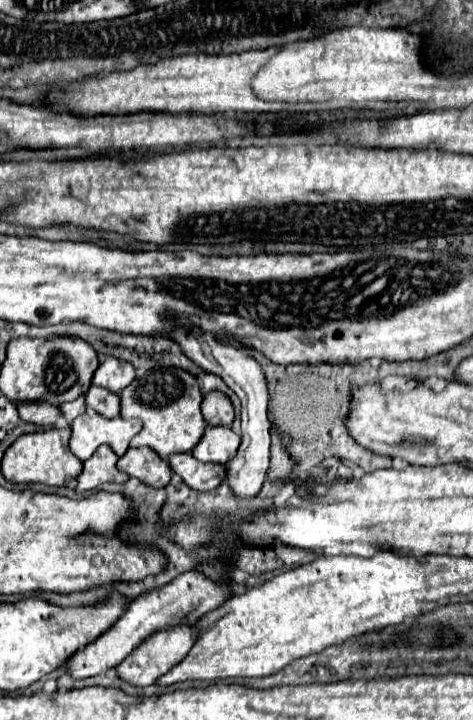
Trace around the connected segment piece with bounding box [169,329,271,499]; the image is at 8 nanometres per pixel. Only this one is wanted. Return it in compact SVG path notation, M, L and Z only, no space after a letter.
M173 329L169 339L173 339L181 351L195 361L201 369L207 373L219 375L229 389L237 393L241 399L241 447L237 455L225 463L227 467L227 483L231 487L231 493L239 499L251 499L255 497L263 483L265 483L265 473L269 469L269 445L271 445L271 435L269 435L269 419L267 419L267 403L269 403L269 393L267 393L267 381L263 367L247 355L245 349L241 347L231 347L221 343L215 335L203 333L201 329Z

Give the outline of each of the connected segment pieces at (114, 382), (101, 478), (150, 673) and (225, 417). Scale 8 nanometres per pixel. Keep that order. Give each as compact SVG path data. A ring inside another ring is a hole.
M111 355L111 357L107 357L107 359L99 365L99 369L95 371L93 385L111 389L113 393L119 393L119 391L125 389L133 379L135 379L135 369L133 369L133 365Z
M103 445L99 447L93 457L89 457L85 463L83 463L83 471L81 475L77 477L77 493L85 493L85 491L91 491L95 487L99 487L101 483L125 483L129 477L125 473L121 473L117 467L117 455L113 453L111 447Z
M195 623L173 625L171 629L163 629L159 633L153 633L147 641L143 641L143 645L139 645L135 651L131 651L117 665L117 673L121 679L125 679L131 685L147 687L147 685L155 683L163 673L167 673L167 669L171 669L171 665L177 665L187 655L187 649L191 649L191 645L195 645Z
M221 391L207 393L203 397L201 411L203 411L203 417L205 417L207 425L225 425L225 427L229 427L235 419L233 405L231 405L229 397L223 395Z

